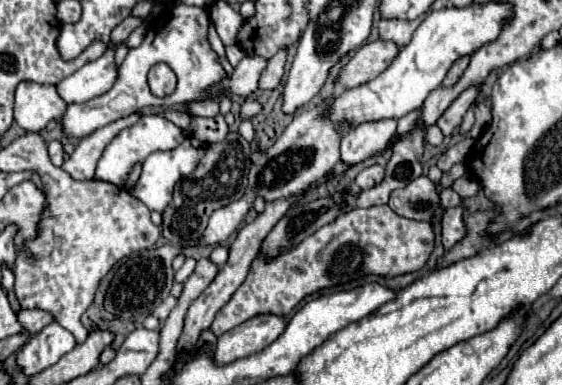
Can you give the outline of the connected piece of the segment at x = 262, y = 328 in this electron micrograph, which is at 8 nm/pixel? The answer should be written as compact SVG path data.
M256 315L250 321L234 327L230 333L218 337L214 361L218 365L254 355L274 343L286 329L286 321L278 315Z

